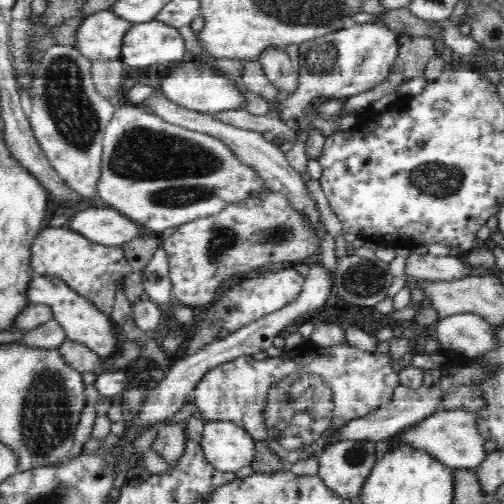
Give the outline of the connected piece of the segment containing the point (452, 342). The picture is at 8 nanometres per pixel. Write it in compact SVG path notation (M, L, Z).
M471 312L439 319L432 330L442 350L467 358L490 351L497 339L494 326Z

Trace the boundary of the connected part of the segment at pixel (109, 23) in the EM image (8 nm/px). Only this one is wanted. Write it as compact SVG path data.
M108 9L88 15L76 29L75 48L84 58L114 60L121 56L124 35L133 23Z

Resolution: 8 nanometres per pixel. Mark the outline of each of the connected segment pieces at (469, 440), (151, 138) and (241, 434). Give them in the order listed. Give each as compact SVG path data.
M446 410L427 416L424 420L409 427L399 438L398 445L414 445L418 449L426 449L444 465L452 469L476 470L488 456L484 451L482 431L478 428L478 414L466 410Z
M123 102L120 106L117 106L116 112L113 113L112 120L106 126L105 135L103 138L103 160L102 168L99 180L99 195L96 196L97 205L103 207L109 207L120 210L120 213L126 217L131 218L134 222L139 222L140 226L144 229L150 228L150 230L162 233L172 226L180 227L184 222L191 223L197 219L203 219L206 216L214 216L218 212L222 212L224 208L228 207L232 203L244 203L249 201L262 201L263 193L266 193L268 188L262 179L258 176L258 173L247 164L244 164L241 160L236 158L236 155L215 136L210 136L205 132L198 132L192 129L181 127L180 125L172 124L163 119L163 117L148 111L142 105L132 104L129 102Z
M230 421L206 422L199 443L203 456L216 469L236 473L252 465L254 437L238 424Z

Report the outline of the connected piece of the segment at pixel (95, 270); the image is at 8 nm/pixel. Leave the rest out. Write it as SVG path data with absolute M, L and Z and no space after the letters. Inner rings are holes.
M68 226L44 227L33 240L31 256L34 274L62 277L80 296L86 296L107 316L111 316L114 306L116 282L131 272L122 246L110 247L97 244L88 240L82 233L68 229Z

